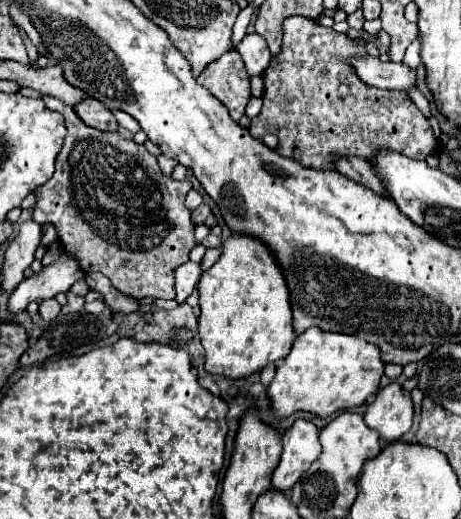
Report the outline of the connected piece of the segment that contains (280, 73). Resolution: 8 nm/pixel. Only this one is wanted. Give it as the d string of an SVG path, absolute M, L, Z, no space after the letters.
M283 24L283 44L279 56L273 56L267 72L263 72L265 92L263 110L251 120L249 132L255 138L275 134L279 138L277 152L287 158L299 160L309 168L335 168L333 156L359 156L369 160L377 148L403 152L409 158L425 160L431 152L439 152L429 118L407 98L405 92L379 90L363 84L347 66L349 56L365 56L365 46L355 46L345 34L337 34L321 24Z

